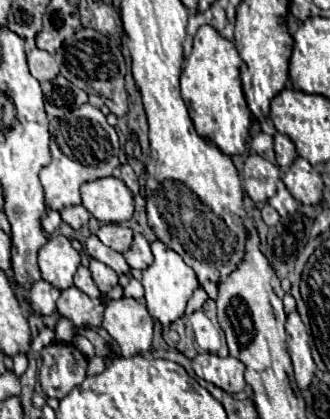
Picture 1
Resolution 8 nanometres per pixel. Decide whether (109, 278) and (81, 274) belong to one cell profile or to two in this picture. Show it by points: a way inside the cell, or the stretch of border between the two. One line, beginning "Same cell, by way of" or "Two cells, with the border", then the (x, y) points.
Two cells, with the border (88, 267), (90, 273), (92, 274), (92, 279), (94, 279), (94, 283), (96, 283), (98, 289), (100, 289), (100, 291), (104, 295)

